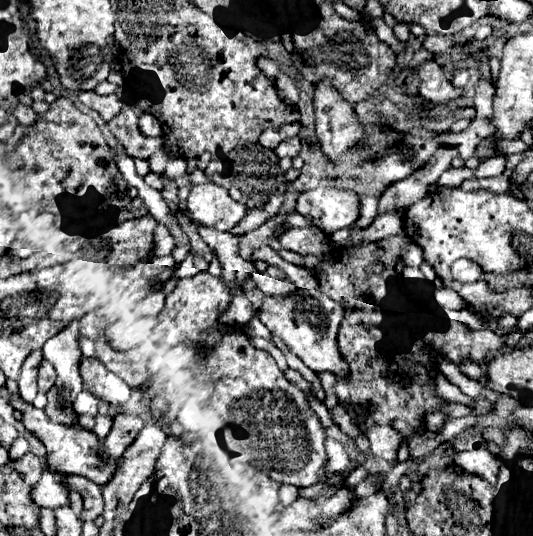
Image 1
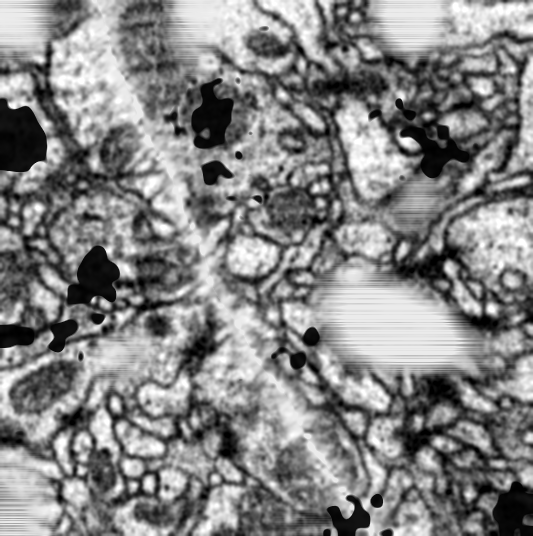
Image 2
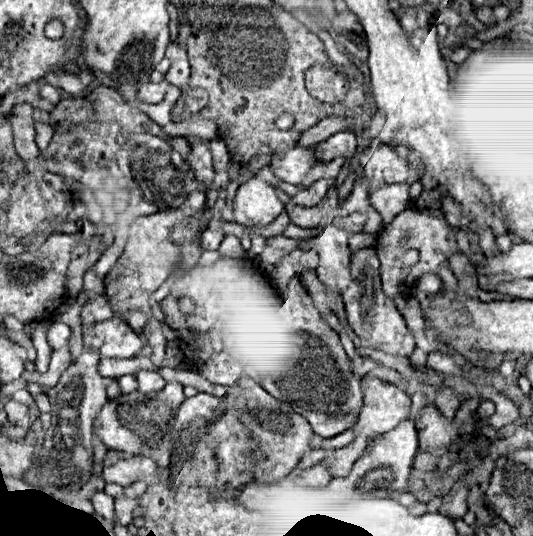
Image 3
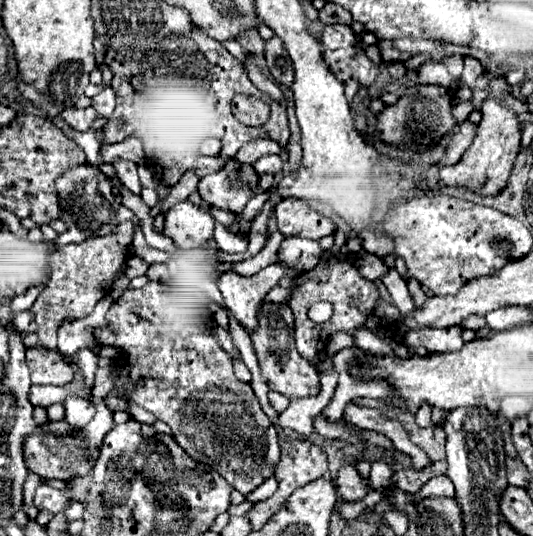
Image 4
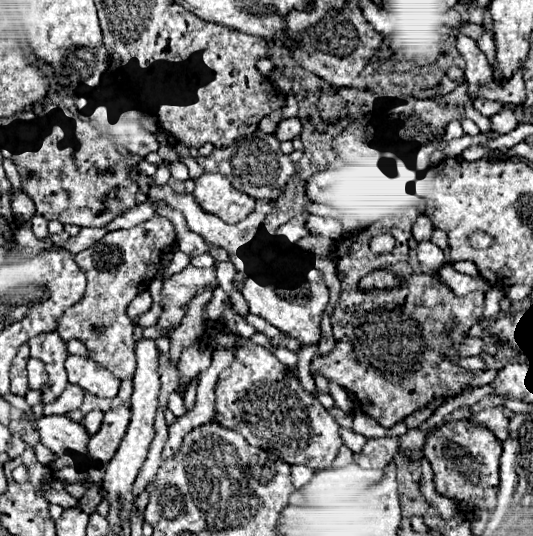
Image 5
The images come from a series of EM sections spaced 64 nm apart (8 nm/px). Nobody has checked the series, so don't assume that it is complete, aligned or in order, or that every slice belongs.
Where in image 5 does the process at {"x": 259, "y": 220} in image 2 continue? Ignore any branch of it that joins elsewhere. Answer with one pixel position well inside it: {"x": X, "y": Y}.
{"x": 254, "y": 165}

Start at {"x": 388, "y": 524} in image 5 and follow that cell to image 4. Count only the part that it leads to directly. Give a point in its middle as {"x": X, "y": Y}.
{"x": 303, "y": 526}

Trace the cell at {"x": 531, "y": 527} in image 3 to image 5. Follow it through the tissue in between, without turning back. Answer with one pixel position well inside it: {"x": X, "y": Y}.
{"x": 466, "y": 459}

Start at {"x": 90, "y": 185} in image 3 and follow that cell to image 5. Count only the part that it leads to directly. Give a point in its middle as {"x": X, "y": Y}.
{"x": 75, "y": 176}

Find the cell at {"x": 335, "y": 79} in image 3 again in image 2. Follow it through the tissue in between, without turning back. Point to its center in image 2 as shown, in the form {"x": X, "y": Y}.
{"x": 295, "y": 143}

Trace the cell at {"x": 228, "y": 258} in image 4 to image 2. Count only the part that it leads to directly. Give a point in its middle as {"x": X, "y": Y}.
{"x": 329, "y": 257}

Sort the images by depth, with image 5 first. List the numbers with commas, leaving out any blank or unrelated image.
5, 1, 2, 4, 3

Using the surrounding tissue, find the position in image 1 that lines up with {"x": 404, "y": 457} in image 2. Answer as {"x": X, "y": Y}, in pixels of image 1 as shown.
{"x": 360, "y": 436}

